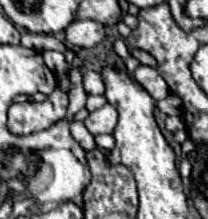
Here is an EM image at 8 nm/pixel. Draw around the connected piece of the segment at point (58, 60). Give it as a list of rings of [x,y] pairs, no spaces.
[[[44,52],[44,62],[46,62],[46,66],[56,74],[56,78],[66,76],[68,70],[70,70],[64,54],[60,54],[60,52]]]

